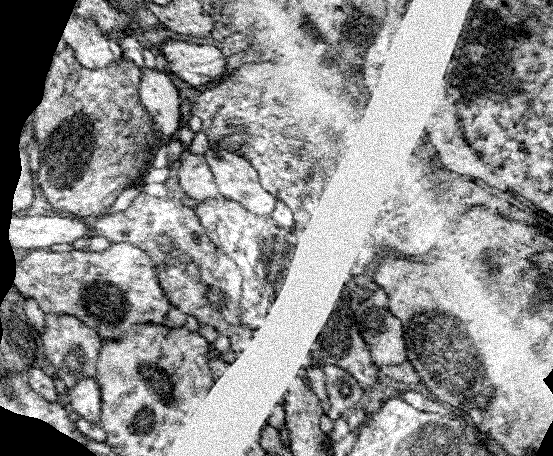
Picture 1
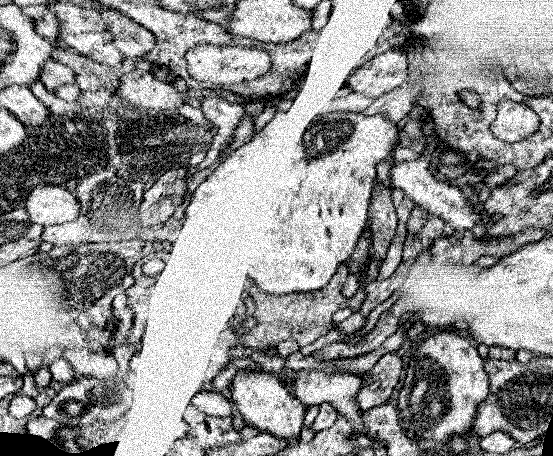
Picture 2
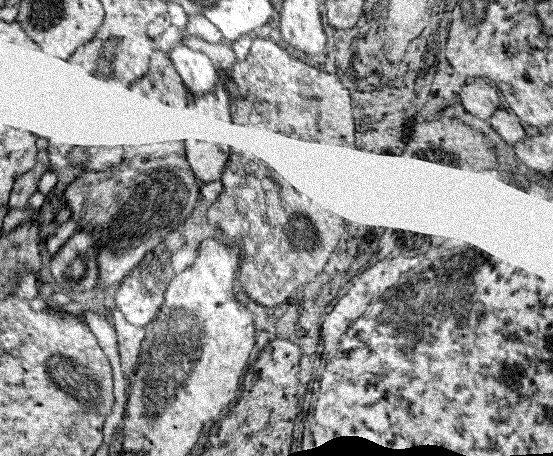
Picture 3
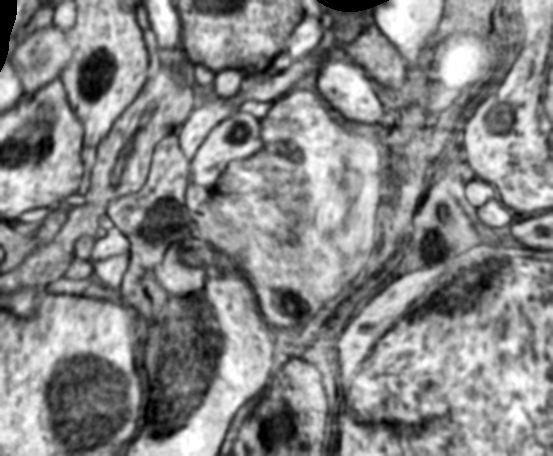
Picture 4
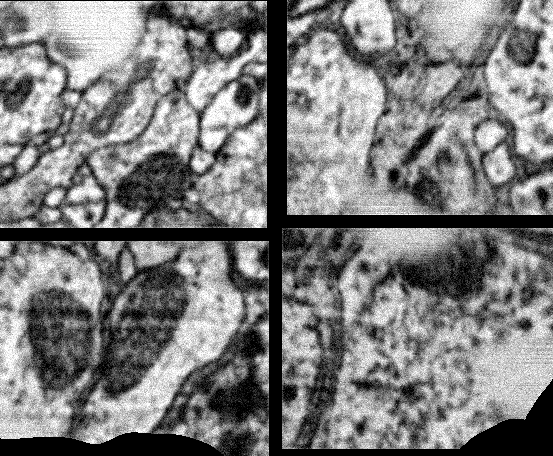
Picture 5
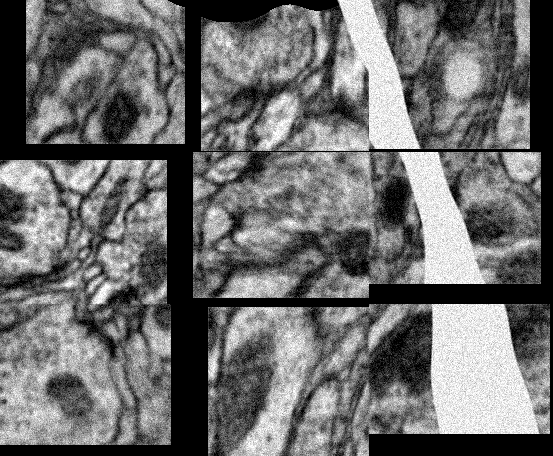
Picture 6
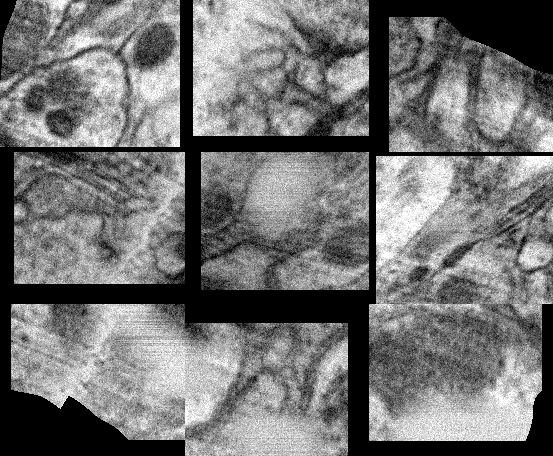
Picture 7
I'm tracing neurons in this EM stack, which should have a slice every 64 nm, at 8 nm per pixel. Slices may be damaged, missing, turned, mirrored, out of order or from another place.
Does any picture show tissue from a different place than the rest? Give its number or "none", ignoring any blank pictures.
2

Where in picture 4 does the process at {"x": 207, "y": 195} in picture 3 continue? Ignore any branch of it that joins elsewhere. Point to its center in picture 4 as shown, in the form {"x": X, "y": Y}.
{"x": 196, "y": 194}

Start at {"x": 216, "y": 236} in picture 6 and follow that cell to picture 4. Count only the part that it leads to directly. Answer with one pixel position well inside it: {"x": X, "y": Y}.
{"x": 233, "y": 139}

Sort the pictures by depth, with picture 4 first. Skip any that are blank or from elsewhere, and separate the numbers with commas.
4, 5, 1, 3, 7, 6

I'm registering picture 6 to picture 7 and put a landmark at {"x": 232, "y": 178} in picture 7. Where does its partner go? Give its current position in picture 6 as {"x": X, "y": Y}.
{"x": 157, "y": 233}

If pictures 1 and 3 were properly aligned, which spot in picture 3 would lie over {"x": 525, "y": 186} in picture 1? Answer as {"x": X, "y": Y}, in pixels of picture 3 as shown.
{"x": 332, "y": 375}

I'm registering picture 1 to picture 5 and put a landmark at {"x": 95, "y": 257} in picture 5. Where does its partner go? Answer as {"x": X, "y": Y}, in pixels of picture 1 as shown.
{"x": 378, "y": 402}

